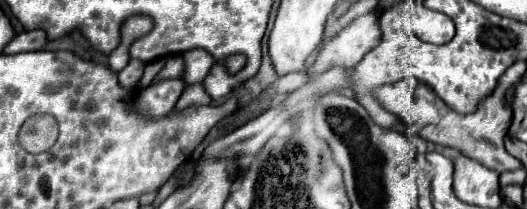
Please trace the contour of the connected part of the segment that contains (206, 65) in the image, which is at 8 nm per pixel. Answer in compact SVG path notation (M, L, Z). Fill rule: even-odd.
M190 50L184 54L186 62L186 84L190 82L202 82L208 76L208 70L214 66L212 56L208 56L206 50Z

